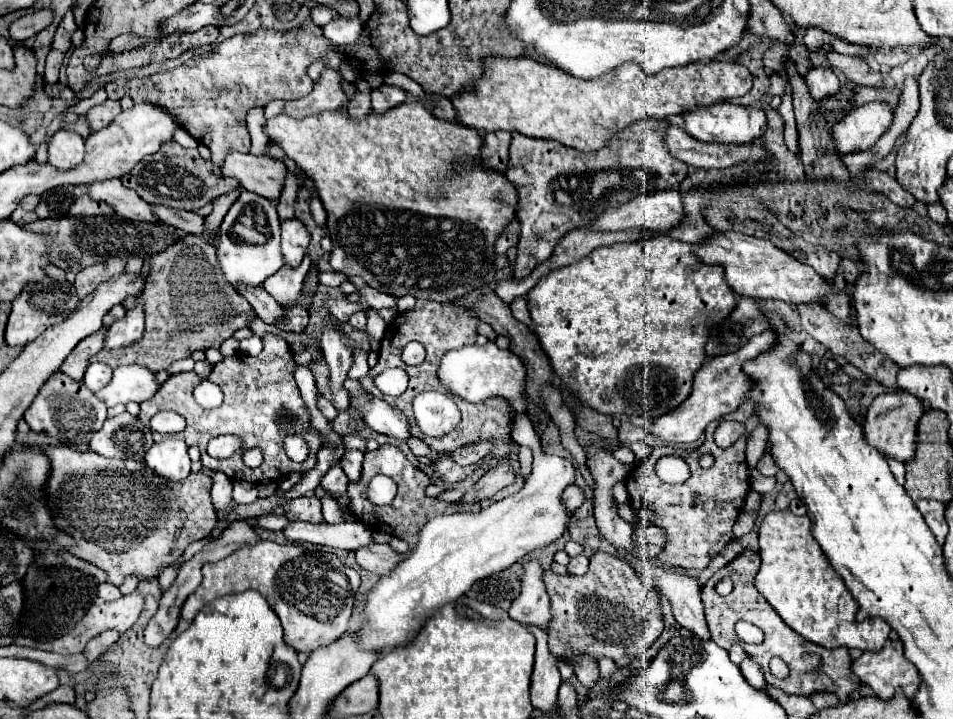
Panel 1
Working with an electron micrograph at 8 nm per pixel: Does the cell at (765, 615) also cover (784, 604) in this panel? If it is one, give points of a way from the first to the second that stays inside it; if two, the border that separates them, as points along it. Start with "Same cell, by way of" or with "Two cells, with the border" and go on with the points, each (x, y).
Two cells, with the border (757, 575), (755, 580), (756, 589), (776, 610), (782, 621), (804, 639)

